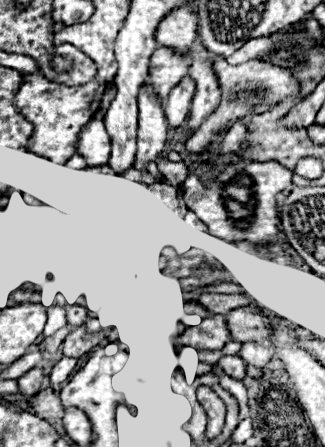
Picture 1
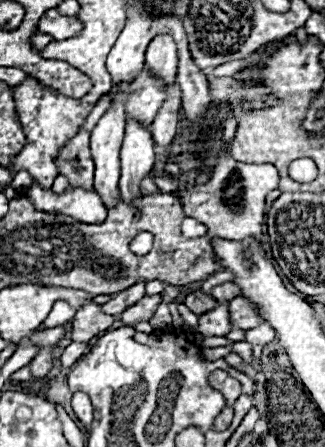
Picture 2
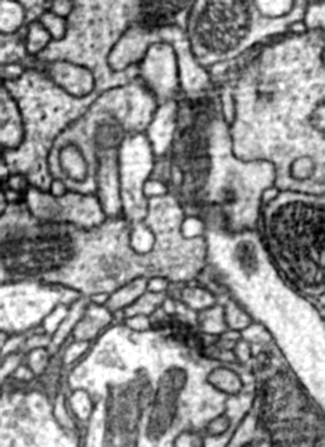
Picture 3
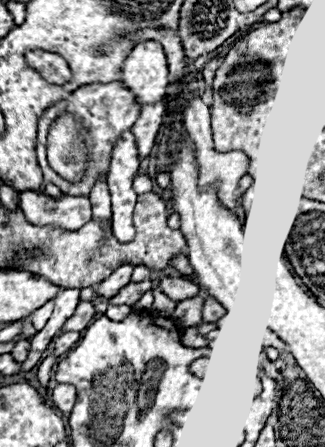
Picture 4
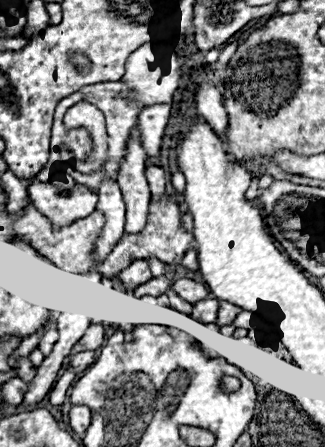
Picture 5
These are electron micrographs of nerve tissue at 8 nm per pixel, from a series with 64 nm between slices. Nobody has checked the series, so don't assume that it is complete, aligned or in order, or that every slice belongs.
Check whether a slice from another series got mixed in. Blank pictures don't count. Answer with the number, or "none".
none

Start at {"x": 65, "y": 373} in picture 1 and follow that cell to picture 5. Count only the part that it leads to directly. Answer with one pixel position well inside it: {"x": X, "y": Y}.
{"x": 81, "y": 362}

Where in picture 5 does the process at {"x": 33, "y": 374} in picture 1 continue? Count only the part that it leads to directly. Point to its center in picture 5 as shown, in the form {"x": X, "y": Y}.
{"x": 25, "y": 369}

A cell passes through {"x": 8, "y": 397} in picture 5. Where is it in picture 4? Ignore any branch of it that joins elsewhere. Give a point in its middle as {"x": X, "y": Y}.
{"x": 6, "y": 365}

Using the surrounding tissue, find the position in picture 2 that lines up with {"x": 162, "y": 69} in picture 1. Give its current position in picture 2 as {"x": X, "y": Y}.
{"x": 151, "y": 85}

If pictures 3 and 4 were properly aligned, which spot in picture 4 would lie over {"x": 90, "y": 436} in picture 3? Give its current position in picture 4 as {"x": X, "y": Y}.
{"x": 75, "y": 430}

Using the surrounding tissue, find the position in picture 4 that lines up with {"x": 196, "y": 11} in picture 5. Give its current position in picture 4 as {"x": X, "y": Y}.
{"x": 185, "y": 17}

